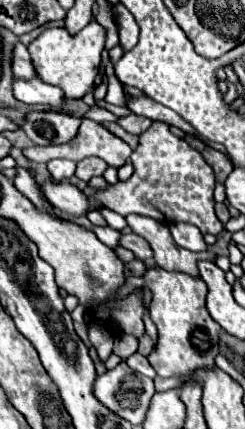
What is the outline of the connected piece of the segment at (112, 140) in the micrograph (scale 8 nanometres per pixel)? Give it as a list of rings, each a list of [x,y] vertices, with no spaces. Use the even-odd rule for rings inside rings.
[[[82,118],[82,124],[78,128],[76,140],[70,140],[68,144],[58,146],[32,146],[24,150],[24,156],[32,162],[48,162],[54,158],[66,158],[72,162],[80,162],[88,156],[98,156],[106,160],[110,166],[120,168],[130,158],[132,148],[112,134],[108,128],[104,128],[100,122],[94,122],[90,118]]]

